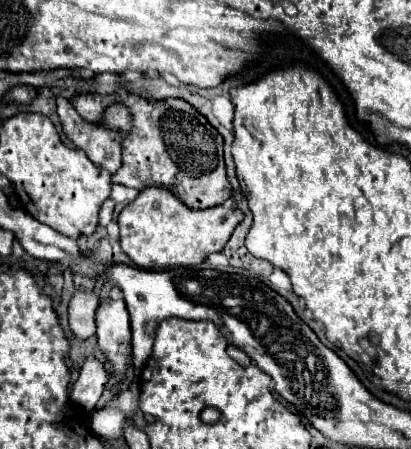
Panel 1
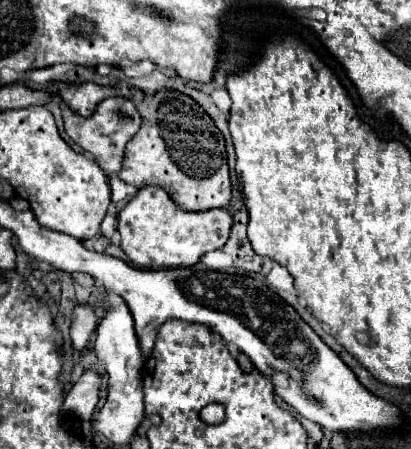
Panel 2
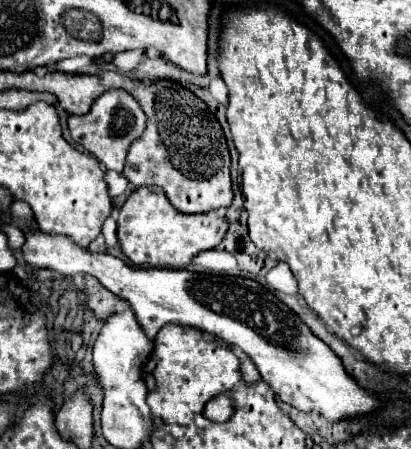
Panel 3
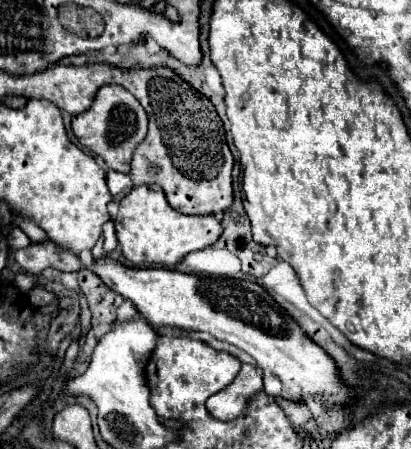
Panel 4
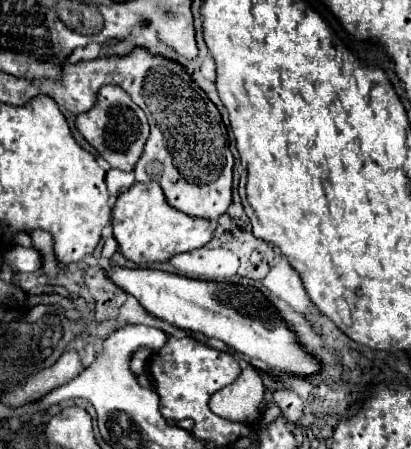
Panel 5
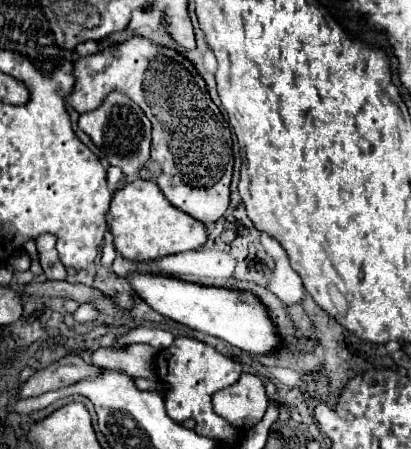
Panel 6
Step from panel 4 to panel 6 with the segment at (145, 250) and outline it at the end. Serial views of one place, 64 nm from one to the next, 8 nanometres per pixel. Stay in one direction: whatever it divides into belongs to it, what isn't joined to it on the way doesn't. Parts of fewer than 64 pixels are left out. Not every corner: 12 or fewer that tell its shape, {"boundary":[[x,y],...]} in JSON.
{"boundary":[[142,178],[114,194],[106,218],[124,258],[196,250],[202,222]]}

